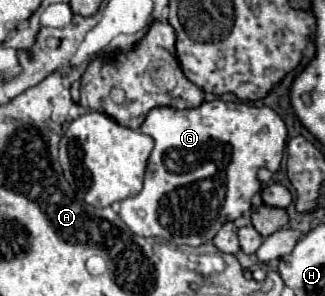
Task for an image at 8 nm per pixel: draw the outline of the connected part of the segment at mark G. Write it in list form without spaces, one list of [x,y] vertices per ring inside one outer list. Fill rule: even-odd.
[[[214,99],[214,101],[204,101],[200,107],[196,109],[172,109],[172,107],[156,107],[148,113],[146,121],[142,123],[140,131],[144,135],[150,135],[154,139],[154,149],[152,149],[152,155],[148,159],[148,167],[146,167],[146,177],[144,177],[144,187],[138,195],[134,197],[128,197],[124,199],[120,205],[120,219],[130,227],[130,231],[136,231],[136,235],[140,237],[160,237],[160,239],[166,239],[170,243],[176,243],[176,245],[202,245],[206,241],[212,241],[214,235],[220,231],[220,227],[226,223],[226,221],[234,221],[238,219],[242,213],[246,213],[250,209],[250,199],[260,191],[260,181],[256,179],[256,171],[260,167],[266,167],[268,171],[278,171],[280,167],[280,161],[284,157],[284,147],[286,147],[286,137],[288,137],[288,131],[286,131],[286,125],[284,121],[280,119],[280,115],[276,111],[272,111],[270,107],[256,107],[256,105],[246,105],[246,103],[226,103],[226,101],[220,101],[220,99]]]

